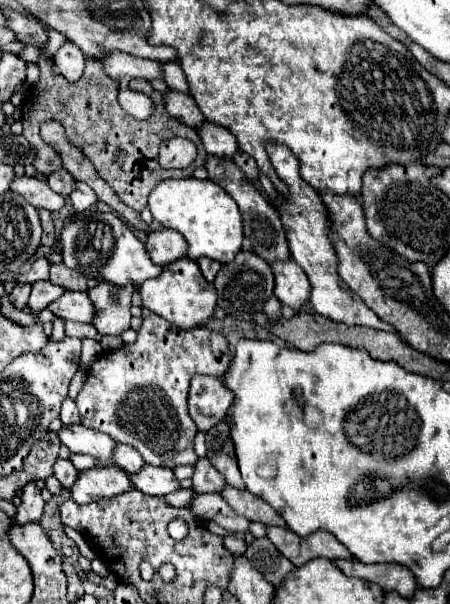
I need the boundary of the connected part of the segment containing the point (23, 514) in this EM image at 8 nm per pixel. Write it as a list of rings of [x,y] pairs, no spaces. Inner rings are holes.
[[[28,483],[22,491],[22,503],[16,511],[16,523],[18,525],[26,525],[26,523],[36,523],[42,517],[44,511],[44,499],[40,495],[40,489],[36,487],[36,483]]]

